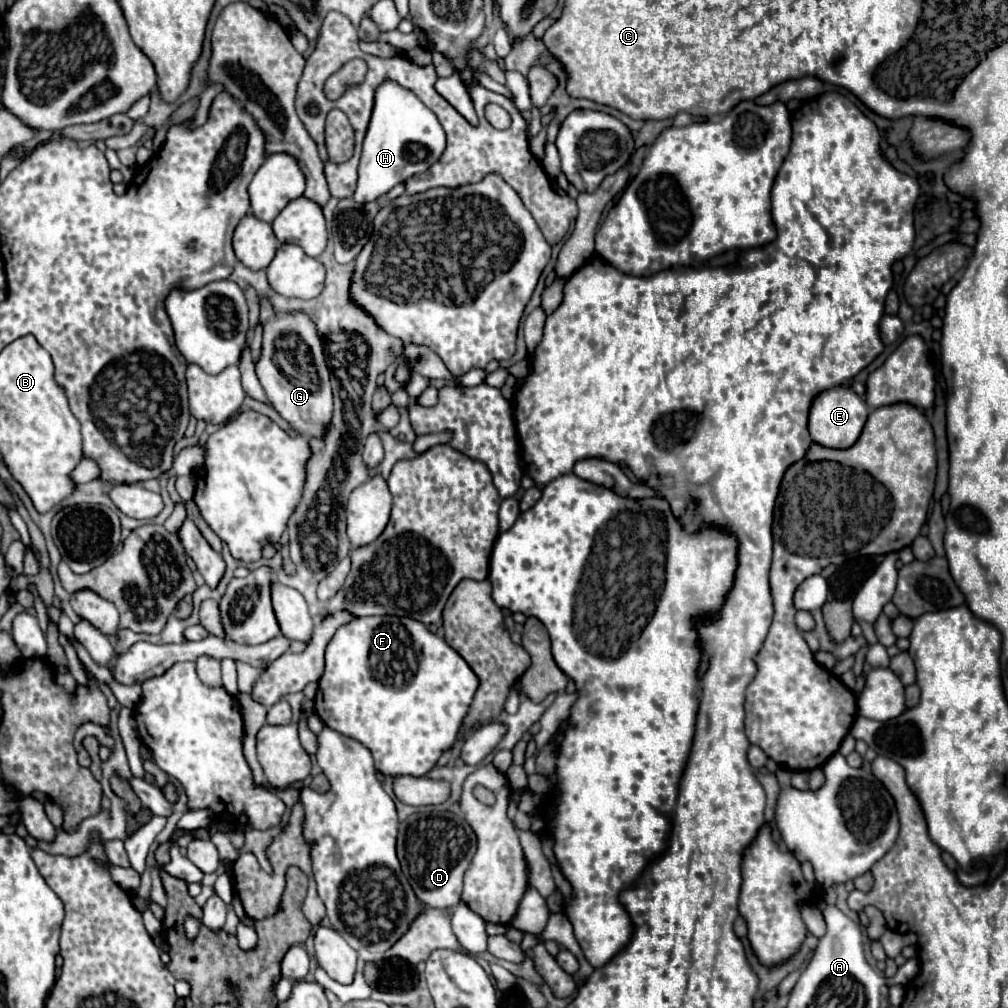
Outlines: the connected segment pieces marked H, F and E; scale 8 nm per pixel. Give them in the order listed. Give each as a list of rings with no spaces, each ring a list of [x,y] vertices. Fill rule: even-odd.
[[[393,81],[383,83],[375,93],[371,123],[363,141],[359,163],[359,183],[353,195],[357,203],[371,203],[391,187],[429,169],[445,149],[445,131],[437,117],[407,89]]]
[[[359,617],[359,619],[355,619],[355,621],[351,621],[351,623],[343,625],[343,627],[339,627],[335,637],[331,639],[331,645],[327,645],[325,673],[319,679],[319,691],[315,695],[315,715],[327,727],[331,727],[331,729],[335,729],[335,731],[359,741],[363,747],[367,747],[371,751],[371,755],[373,755],[375,769],[381,771],[383,775],[423,777],[427,771],[431,771],[435,767],[435,763],[441,757],[441,753],[453,747],[453,743],[457,739],[457,733],[461,729],[461,723],[463,723],[463,719],[469,713],[469,707],[471,707],[471,701],[473,701],[477,689],[479,689],[479,677],[467,665],[467,661],[455,649],[451,649],[445,643],[445,639],[433,635],[423,623],[419,623],[419,621],[411,619],[411,617]]]
[[[833,387],[819,393],[809,411],[809,435],[815,443],[829,449],[849,449],[861,435],[863,425],[869,417],[865,401],[847,387]]]

